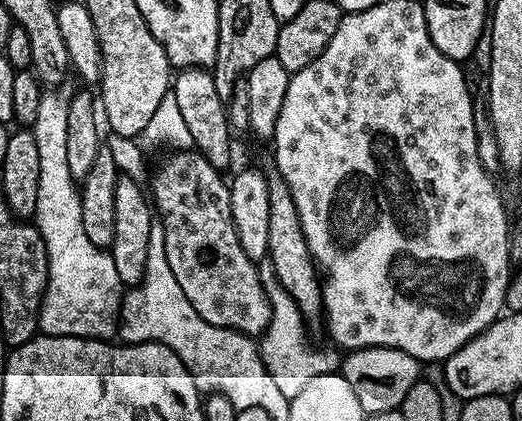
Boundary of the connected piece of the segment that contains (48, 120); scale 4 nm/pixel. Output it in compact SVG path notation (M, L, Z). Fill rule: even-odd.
M61 92L42 93L39 100L39 116L35 116L32 132L35 144L39 147L39 204L35 215L35 225L43 236L47 248L49 279L45 295L41 301L39 330L41 334L51 336L71 336L72 338L96 338L109 340L118 333L121 316L123 287L119 280L119 271L115 268L112 253L104 252L102 247L91 244L83 228L83 208L78 183L67 169L67 108L69 98Z

